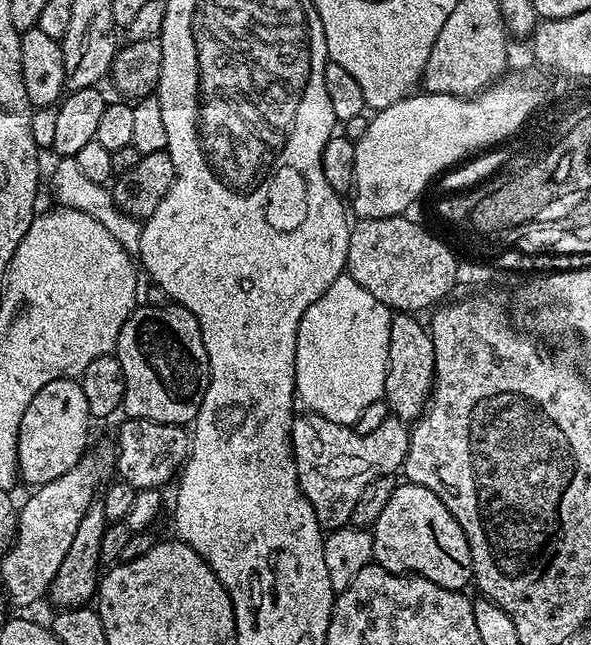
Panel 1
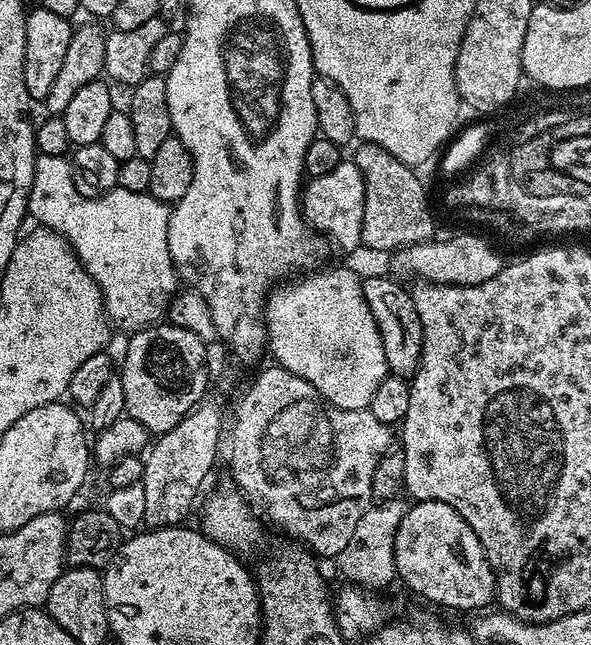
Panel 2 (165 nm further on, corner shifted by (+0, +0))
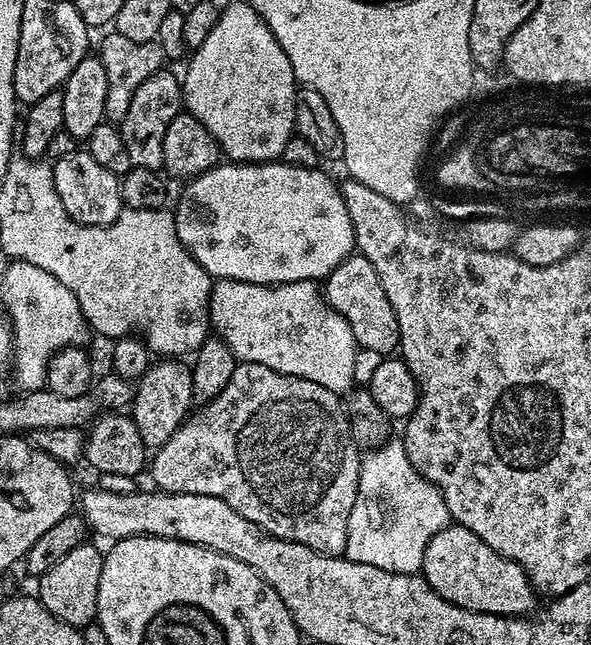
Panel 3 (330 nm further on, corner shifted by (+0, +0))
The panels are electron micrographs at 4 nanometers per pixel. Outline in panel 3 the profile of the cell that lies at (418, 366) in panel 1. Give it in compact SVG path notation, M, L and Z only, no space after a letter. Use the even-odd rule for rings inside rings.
M347 256L323 281L322 291L329 307L349 323L357 345L364 352L377 352L377 357L384 358L399 349L398 314L394 314L394 306L390 306L390 298L386 298L386 290L382 290L378 270L374 270L365 256Z

